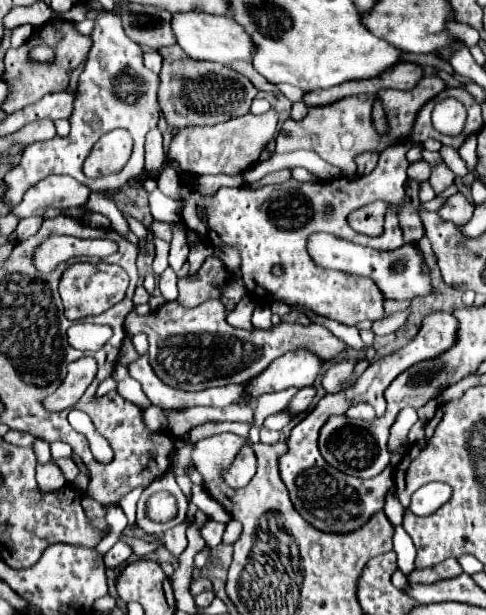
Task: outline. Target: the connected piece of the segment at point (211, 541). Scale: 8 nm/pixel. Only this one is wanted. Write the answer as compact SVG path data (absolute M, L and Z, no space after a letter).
M213 523L213 531L207 529L207 525L201 525L201 537L205 539L205 543L209 547L215 547L221 543L221 537L223 537L223 531L225 531L225 523Z

